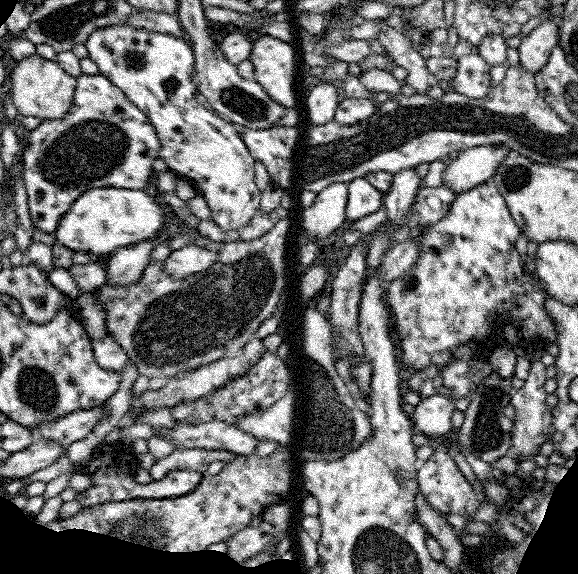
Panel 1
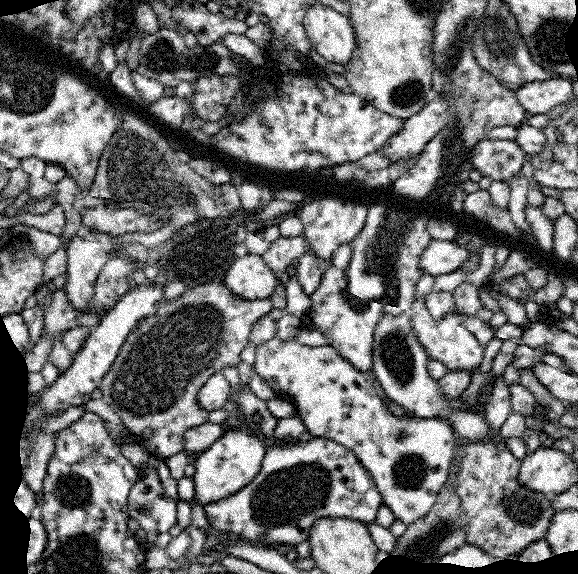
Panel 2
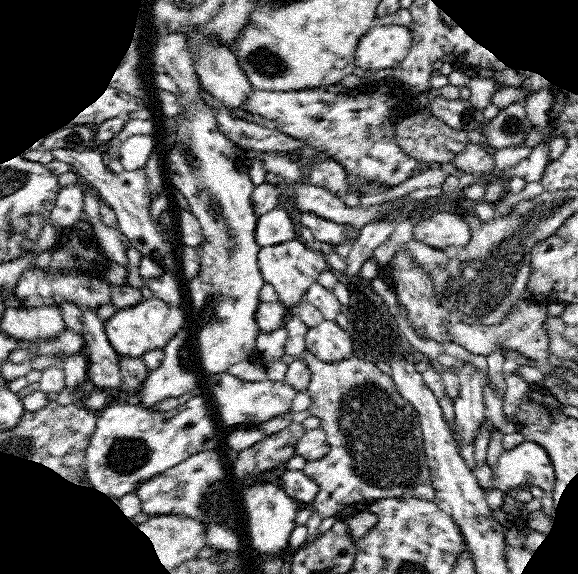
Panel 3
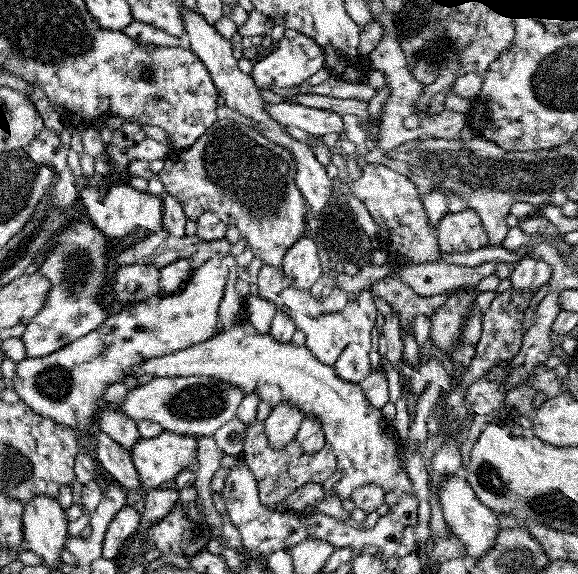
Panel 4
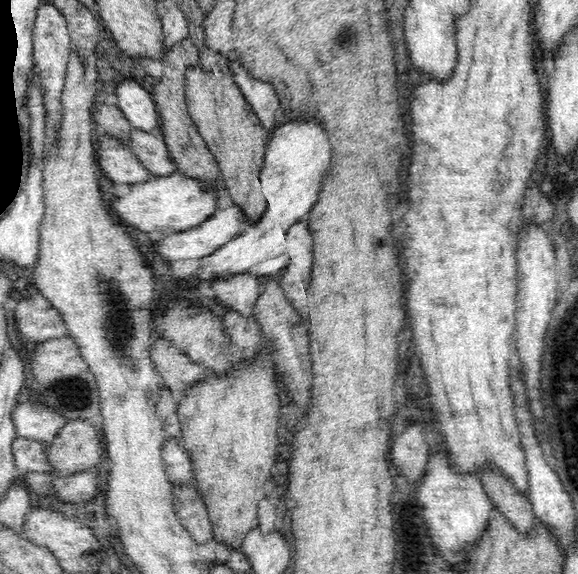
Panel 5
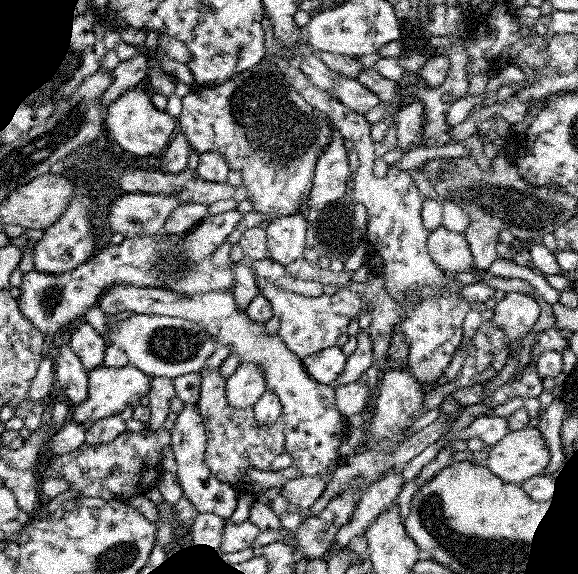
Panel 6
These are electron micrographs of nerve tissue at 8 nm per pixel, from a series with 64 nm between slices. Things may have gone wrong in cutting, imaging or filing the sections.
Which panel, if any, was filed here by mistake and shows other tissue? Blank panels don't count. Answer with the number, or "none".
5

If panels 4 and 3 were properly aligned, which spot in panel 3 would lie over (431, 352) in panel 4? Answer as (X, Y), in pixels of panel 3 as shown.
(336, 180)

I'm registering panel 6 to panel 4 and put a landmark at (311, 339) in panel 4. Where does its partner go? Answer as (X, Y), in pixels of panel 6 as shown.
(289, 328)

